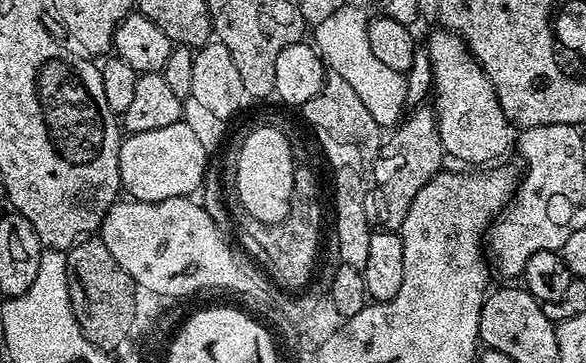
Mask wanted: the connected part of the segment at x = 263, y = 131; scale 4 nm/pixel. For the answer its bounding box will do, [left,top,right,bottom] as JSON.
[235,125,293,225]

